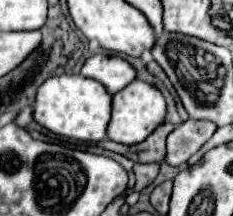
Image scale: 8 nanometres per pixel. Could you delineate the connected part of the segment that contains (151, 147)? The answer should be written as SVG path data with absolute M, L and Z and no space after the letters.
M160 124L158 130L148 136L142 144L132 144L132 146L126 146L126 144L116 144L112 140L102 140L98 142L100 148L104 150L110 150L110 152L118 152L126 158L130 158L132 162L162 162L164 160L164 154L166 154L166 136L174 130L172 124Z

